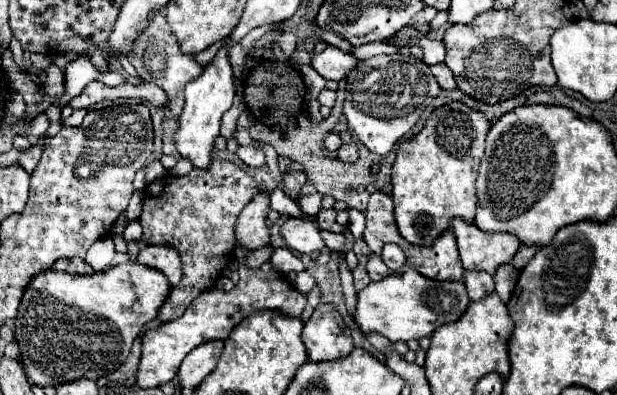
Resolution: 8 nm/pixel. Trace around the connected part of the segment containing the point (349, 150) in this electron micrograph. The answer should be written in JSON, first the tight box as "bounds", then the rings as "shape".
{"bounds":[337,143,359,163],"shape":[[[349,143],[349,145],[343,145],[339,151],[337,151],[337,157],[341,161],[349,161],[349,163],[355,163],[359,159],[359,153],[357,153],[357,145],[355,143]]]}

